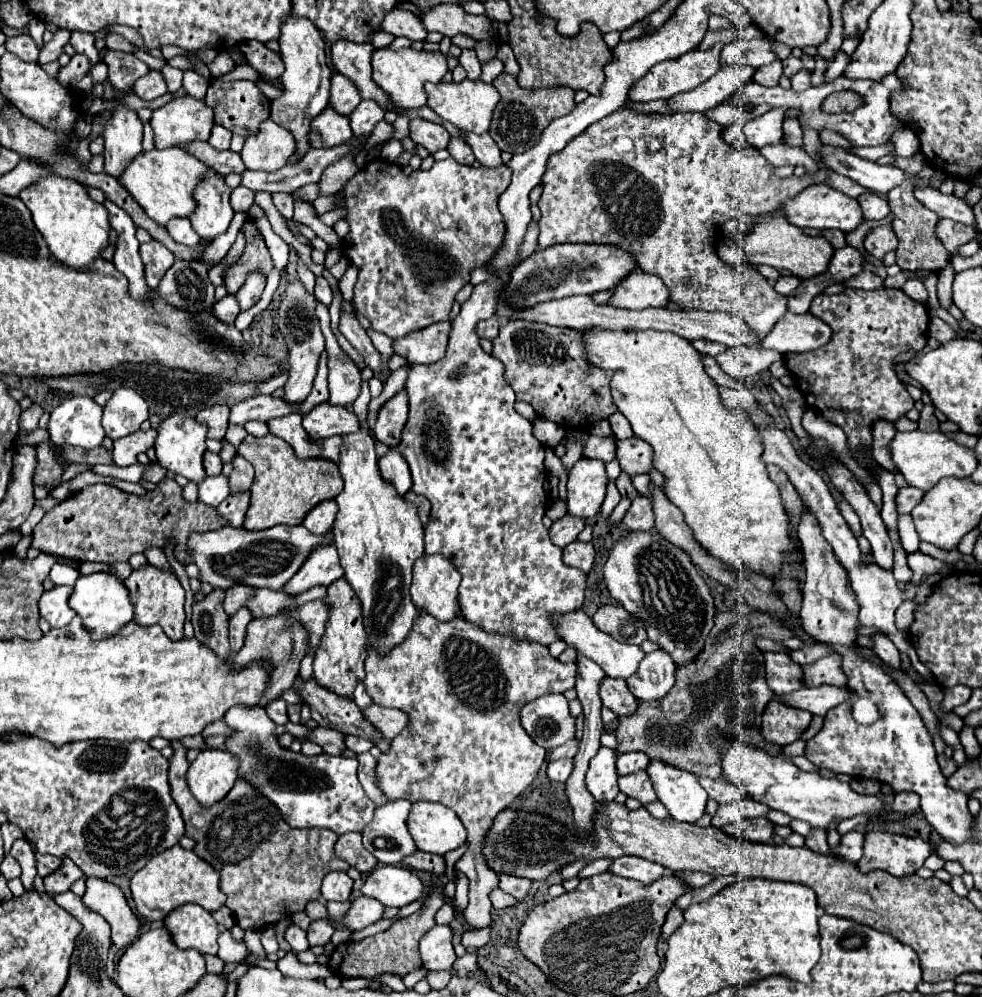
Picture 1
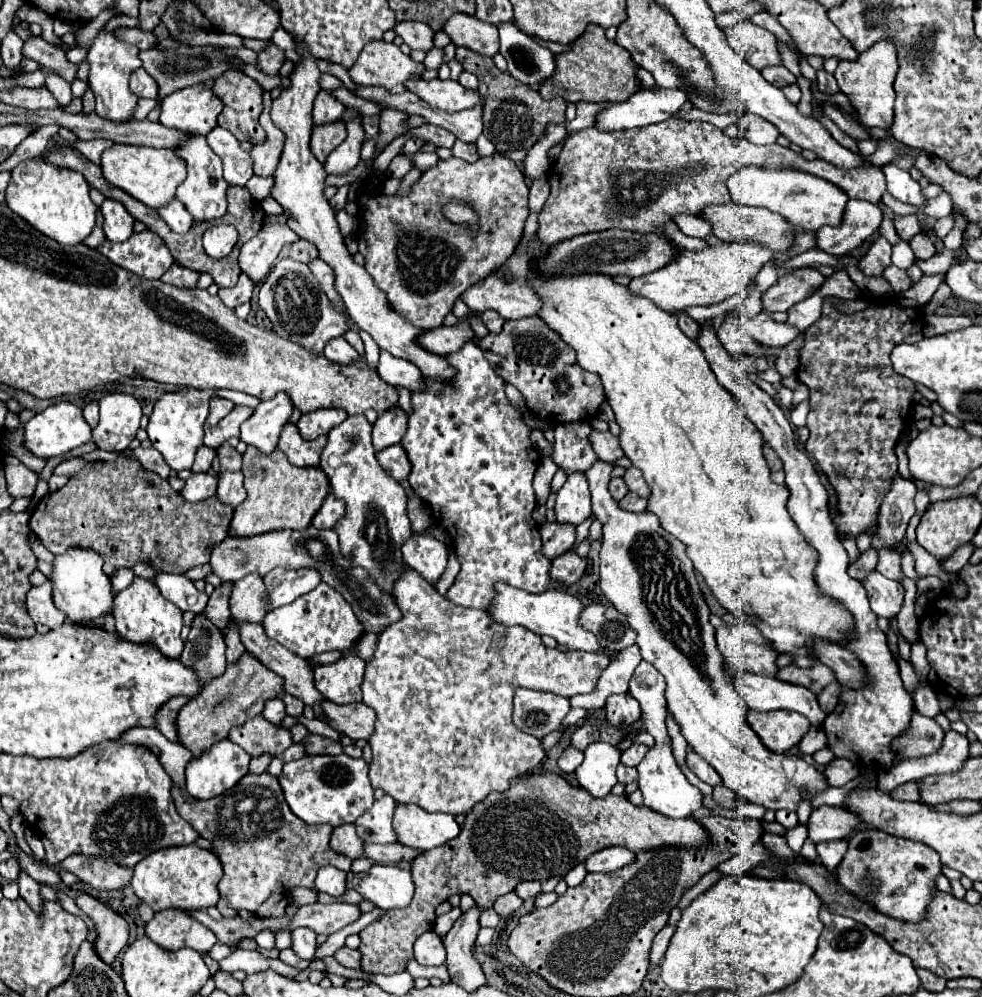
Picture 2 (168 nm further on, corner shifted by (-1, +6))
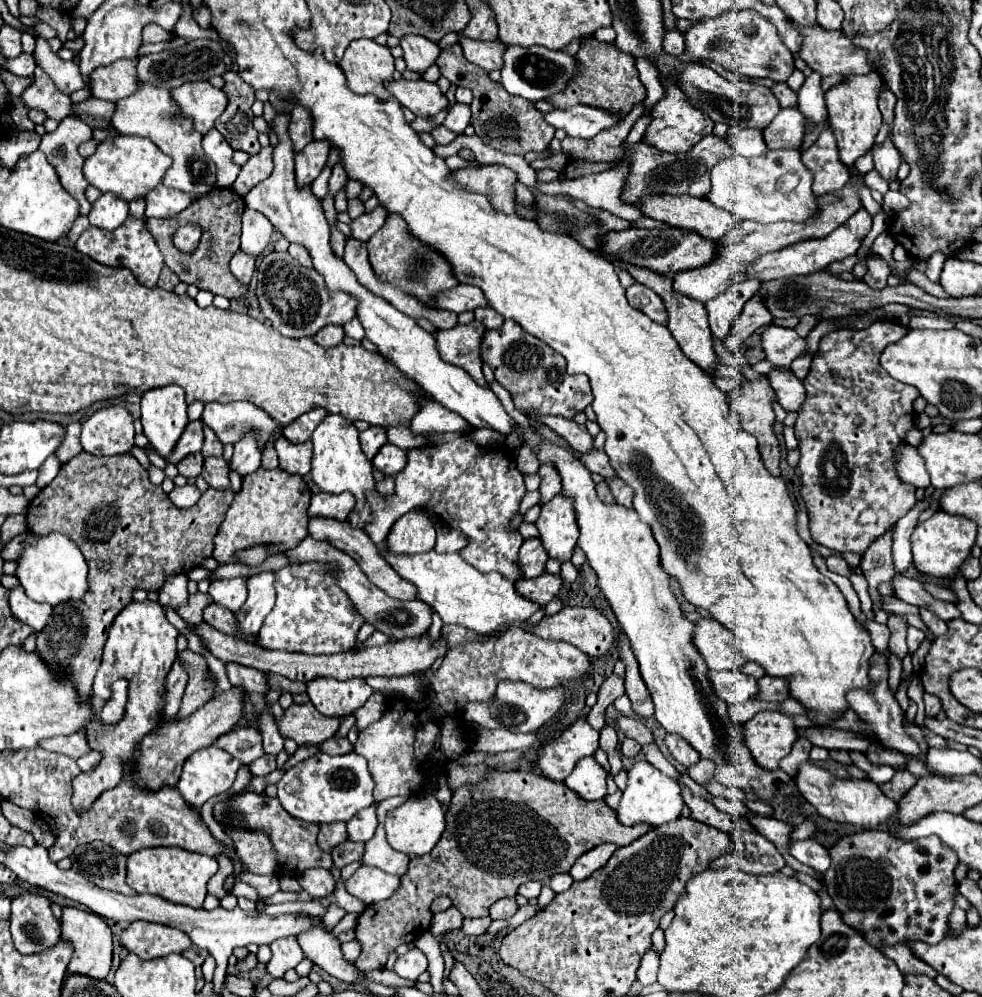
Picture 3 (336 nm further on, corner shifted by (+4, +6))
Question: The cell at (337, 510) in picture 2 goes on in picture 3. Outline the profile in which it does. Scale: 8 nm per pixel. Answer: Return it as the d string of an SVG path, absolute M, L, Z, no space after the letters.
M316 493L312 495L308 515L310 517L326 517L326 519L336 519L344 521L348 513L352 511L354 505L352 493L340 493L340 495L330 495L330 493Z

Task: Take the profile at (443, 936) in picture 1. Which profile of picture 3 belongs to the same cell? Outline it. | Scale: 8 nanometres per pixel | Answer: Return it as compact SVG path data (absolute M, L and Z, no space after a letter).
M418 947L408 949L404 955L396 959L396 965L394 965L394 971L400 977L410 981L416 981L426 969L428 969L428 957Z

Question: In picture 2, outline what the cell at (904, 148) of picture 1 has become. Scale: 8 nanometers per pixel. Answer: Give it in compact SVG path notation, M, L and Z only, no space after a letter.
M891 41L875 43L873 49L867 49L865 53L861 53L857 61L839 61L835 79L837 79L839 91L845 93L849 103L853 105L861 127L885 129L889 125L889 121L893 119L895 73L897 73L897 49Z

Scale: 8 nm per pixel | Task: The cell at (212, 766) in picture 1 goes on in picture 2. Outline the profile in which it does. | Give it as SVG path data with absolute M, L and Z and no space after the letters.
M229 739L215 743L187 765L187 791L193 799L211 799L229 791L247 773L249 755Z

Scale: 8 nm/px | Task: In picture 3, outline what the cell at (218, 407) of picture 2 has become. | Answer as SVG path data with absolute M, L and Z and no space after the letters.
M230 401L230 403L206 403L202 421L218 435L222 443L236 443L240 439L240 433L248 427L260 429L262 447L268 441L270 433L276 431L278 423L256 405L248 401Z

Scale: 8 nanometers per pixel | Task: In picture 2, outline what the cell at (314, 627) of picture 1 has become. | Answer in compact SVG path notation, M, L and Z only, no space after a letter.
M319 583L313 591L301 595L293 603L267 613L263 627L271 639L279 641L283 647L303 659L323 651L345 651L363 635L361 623L357 621L351 605L327 583Z

